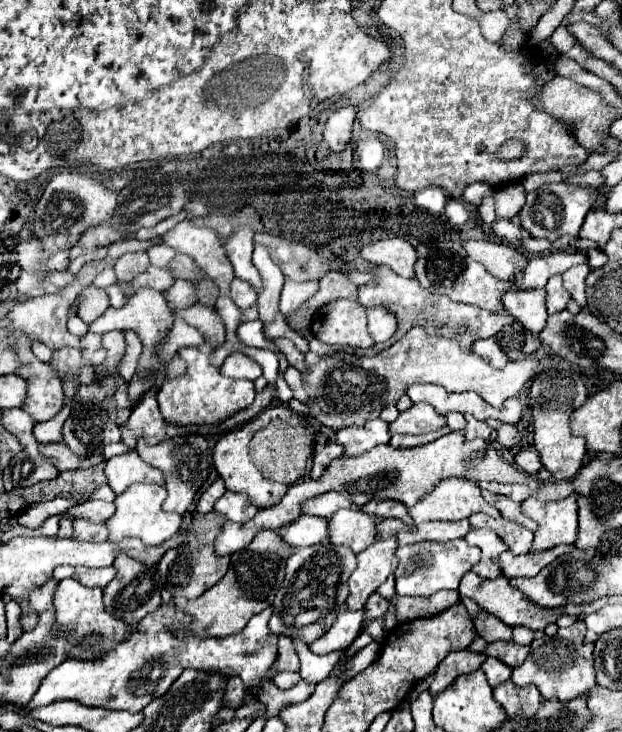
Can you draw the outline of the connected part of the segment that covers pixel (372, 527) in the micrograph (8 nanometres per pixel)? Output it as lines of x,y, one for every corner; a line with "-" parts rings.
360,508
338,510
328,522
328,540
334,546
348,546
354,554
358,554
376,540
376,516
364,514

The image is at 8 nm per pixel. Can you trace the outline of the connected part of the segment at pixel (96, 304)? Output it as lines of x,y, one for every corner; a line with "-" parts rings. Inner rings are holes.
93,286
87,287
82,291
80,299
80,312
77,313
86,324
92,324
98,316
102,316
106,312
108,304
108,296
104,290
98,290

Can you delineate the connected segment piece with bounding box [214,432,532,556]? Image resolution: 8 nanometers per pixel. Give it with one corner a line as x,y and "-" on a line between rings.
450,432
448,436
442,436
430,444
418,446
418,448
392,448
390,444
372,448
370,452
364,452
356,458
340,456
326,468
320,480
306,480
300,484
294,484
280,504
272,508
262,508
254,516
254,520
248,520
244,524
238,522
224,522
220,534
214,540
214,552
216,556
228,556
242,548
246,548
254,536
262,530
282,530
288,524
296,522
302,516
302,502
312,500
314,496
320,496
324,492
336,490
342,492
352,504
362,506
370,502
372,498
378,500
398,500
406,508
412,508
416,500
420,500
428,490
434,490
438,482
446,478
468,478
468,480
496,480
504,484
516,484
516,482
530,482
530,474
504,462
494,448
488,448
482,438
466,442
462,438
462,432

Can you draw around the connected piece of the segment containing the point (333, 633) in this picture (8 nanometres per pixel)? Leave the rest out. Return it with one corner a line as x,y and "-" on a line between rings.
364,610
340,612
334,626
322,638
318,638
314,644
310,644
310,650
314,654
346,650
360,636
362,622
364,622

